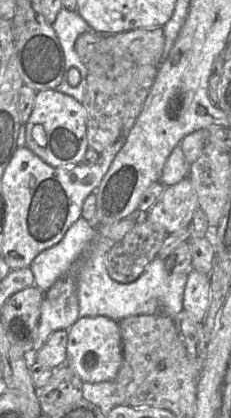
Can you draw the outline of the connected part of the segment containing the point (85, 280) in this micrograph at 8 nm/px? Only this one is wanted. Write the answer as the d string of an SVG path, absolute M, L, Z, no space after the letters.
M80 217L61 241L39 253L30 264L34 285L46 292L64 274L74 272L80 317L106 316L119 322L133 315L163 312L175 317L181 314L188 273L173 273L167 269L165 259L156 257L134 282L121 284L114 281L107 271L106 256L115 243L104 238L97 227Z

